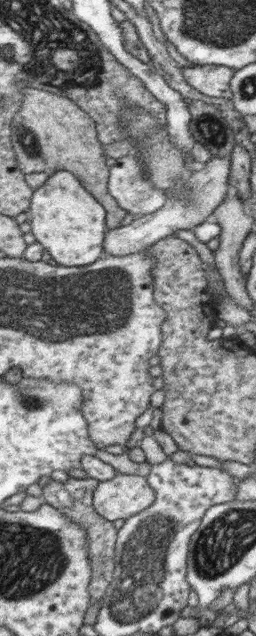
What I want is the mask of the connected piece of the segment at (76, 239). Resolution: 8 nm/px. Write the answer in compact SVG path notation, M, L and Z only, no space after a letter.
M55 171L46 184L35 190L31 198L31 231L59 265L81 267L93 265L104 253L105 210L101 203L88 191L83 182L72 172Z

